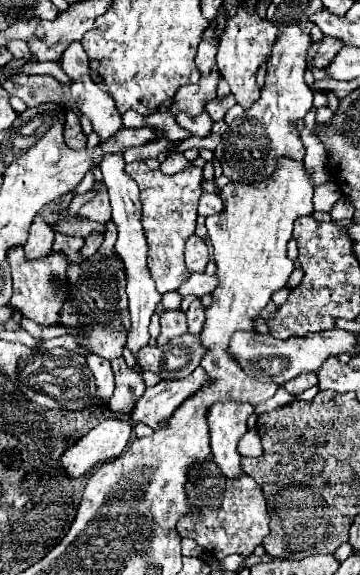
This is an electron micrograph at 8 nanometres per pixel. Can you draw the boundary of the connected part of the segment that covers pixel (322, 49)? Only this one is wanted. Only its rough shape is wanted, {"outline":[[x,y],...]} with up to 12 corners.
{"outline":[[324,37],[308,49],[312,69],[328,67],[344,45]]}

